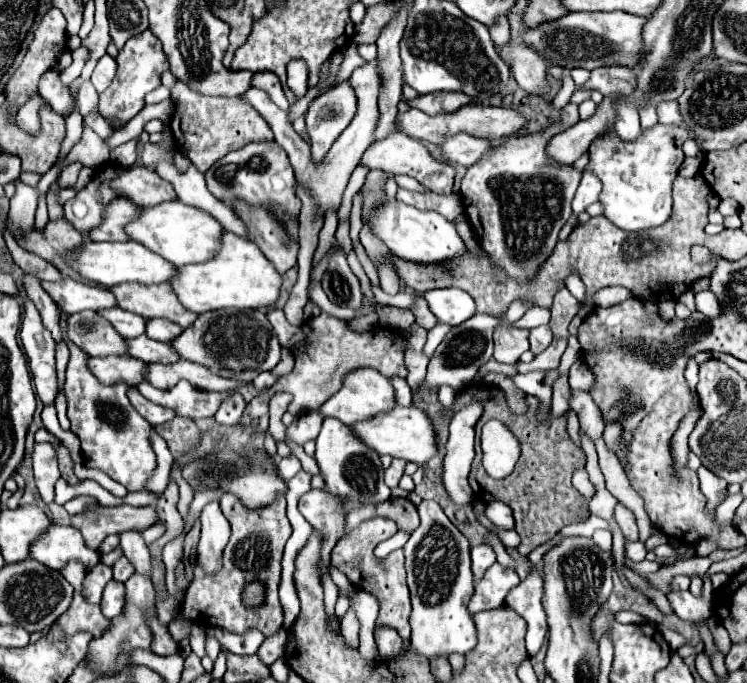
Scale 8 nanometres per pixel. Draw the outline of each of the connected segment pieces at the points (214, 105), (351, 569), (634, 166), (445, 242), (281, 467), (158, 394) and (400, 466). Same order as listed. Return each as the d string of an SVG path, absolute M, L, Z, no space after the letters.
M176 81L172 89L172 101L174 101L174 117L170 127L176 135L176 143L182 155L186 155L198 171L206 173L210 165L214 165L218 159L222 159L226 153L234 149L242 149L242 145L248 145L252 141L272 141L274 135L267 122L242 96L236 97L206 97L198 91L190 89L186 83Z
M374 517L370 521L360 523L354 531L350 531L346 537L342 537L338 541L338 545L332 549L332 567L342 571L352 585L358 585L358 589L372 593L380 601L380 613L378 613L378 619L376 619L378 627L392 627L392 629L398 631L398 635L402 639L410 639L410 623L408 623L410 593L408 593L408 585L406 585L404 555L398 549L394 553L394 561L384 561L382 565L372 555L374 547L380 541L390 539L396 531L398 531L396 523L390 521L390 519L384 519L384 517Z
M656 123L654 127L644 129L634 141L618 139L614 131L594 139L588 149L586 171L594 173L602 181L604 189L600 193L600 203L604 205L604 215L616 227L624 231L642 231L664 225L670 219L672 183L684 161L682 145L688 137L688 131L680 125Z
M390 199L372 211L368 221L374 233L392 249L394 255L412 263L444 263L446 259L458 259L468 253L464 241L456 233L456 227L434 211L418 211L416 207Z
M290 455L290 457L278 459L276 469L278 469L278 475L280 475L284 481L290 481L302 467L300 467L300 461L298 461L294 455Z
M182 381L172 389L156 389L150 383L140 383L138 385L140 393L146 395L146 399L172 409L178 417L188 417L192 421L214 417L218 407L222 405L224 399L228 399L232 393L212 393L212 391L200 391L192 387L190 383Z
M392 459L392 465L386 469L386 477L384 477L388 487L398 487L400 477L404 475L404 467L406 467L404 459Z

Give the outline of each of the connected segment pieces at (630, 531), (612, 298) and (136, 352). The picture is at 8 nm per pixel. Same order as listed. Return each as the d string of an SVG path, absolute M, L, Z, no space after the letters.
M616 505L616 521L628 541L638 541L638 527L630 509L626 509L624 505Z
M605 287L593 296L593 302L596 307L608 308L614 303L622 303L630 297L632 297L632 293L624 287Z
M140 335L138 339L128 339L126 343L130 355L146 363L176 363L180 359L180 355L174 353L174 347L170 347L168 343L154 341L146 335Z

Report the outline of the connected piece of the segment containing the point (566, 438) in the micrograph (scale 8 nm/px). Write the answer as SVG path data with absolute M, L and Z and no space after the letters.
M478 383L478 387L474 387L474 389L476 391L470 391L470 387L468 387L462 393L462 397L456 399L452 411L456 411L458 407L464 407L466 403L470 403L470 399L482 401L484 411L475 428L476 439L480 439L482 427L488 419L500 419L520 439L522 455L516 463L516 469L504 481L496 481L484 473L484 467L478 457L478 455L482 455L480 441L476 441L476 457L474 457L468 481L475 492L474 496L482 502L502 501L514 511L516 533L522 539L518 553L526 557L536 547L548 543L562 527L572 525L572 523L582 523L588 519L588 507L586 507L588 503L578 493L578 489L572 487L572 475L576 469L586 465L586 453L570 439L570 435L566 431L566 415L562 415L558 419L546 417L542 423L536 421L536 413L540 407L540 401L536 397L527 395L526 401L530 405L530 409L526 415L516 417L510 413L510 409L504 401L504 393L498 387L488 387L486 383Z

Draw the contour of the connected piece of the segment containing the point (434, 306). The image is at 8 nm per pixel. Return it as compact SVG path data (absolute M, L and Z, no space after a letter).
M432 289L424 297L438 321L448 325L462 325L476 313L474 299L462 289Z

